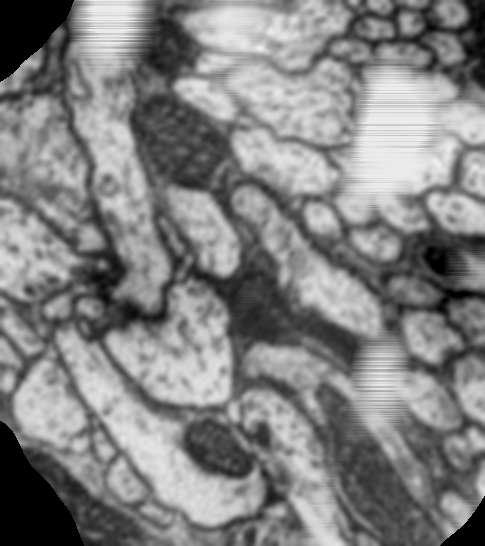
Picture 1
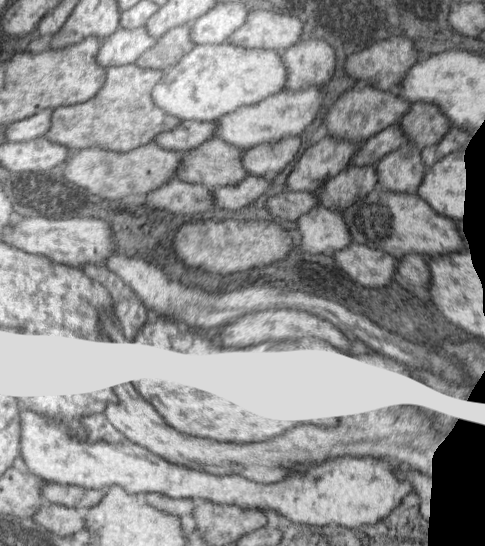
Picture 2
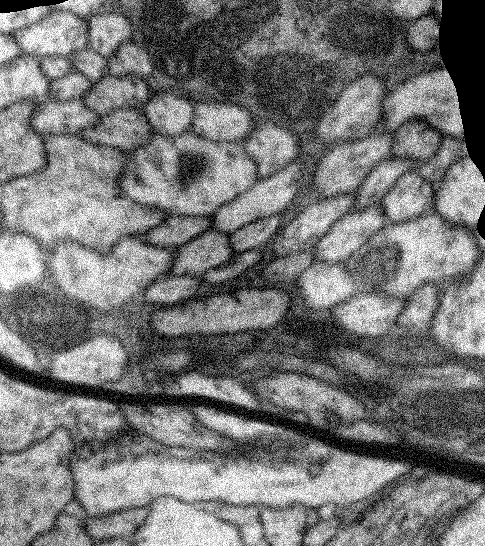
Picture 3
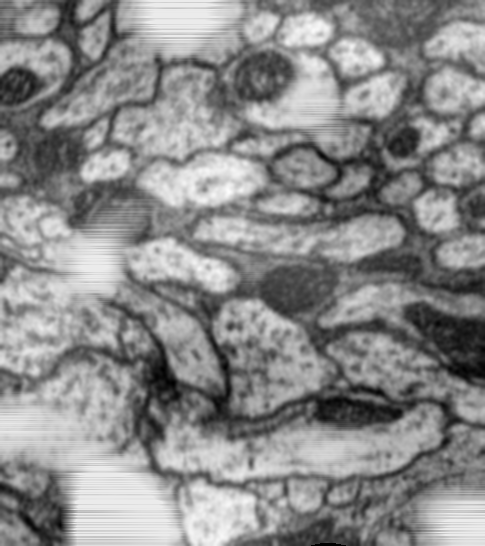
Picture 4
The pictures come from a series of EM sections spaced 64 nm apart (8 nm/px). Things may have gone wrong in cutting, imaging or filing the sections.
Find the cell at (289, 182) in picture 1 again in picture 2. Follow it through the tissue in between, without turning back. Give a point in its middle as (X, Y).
(132, 173)

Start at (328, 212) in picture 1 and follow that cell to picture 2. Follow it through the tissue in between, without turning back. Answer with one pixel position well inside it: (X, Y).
(173, 195)

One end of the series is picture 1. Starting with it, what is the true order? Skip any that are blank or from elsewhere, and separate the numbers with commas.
1, 4, 3, 2

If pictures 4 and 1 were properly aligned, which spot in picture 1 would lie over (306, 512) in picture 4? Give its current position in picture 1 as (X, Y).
(114, 496)

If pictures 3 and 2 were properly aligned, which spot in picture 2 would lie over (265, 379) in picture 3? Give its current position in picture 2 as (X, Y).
(247, 322)

